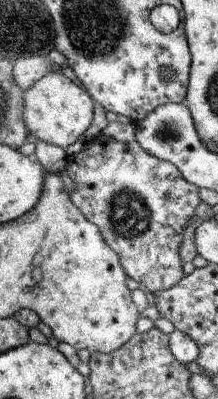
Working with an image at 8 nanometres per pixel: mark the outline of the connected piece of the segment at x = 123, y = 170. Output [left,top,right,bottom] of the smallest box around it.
[64,137,201,294]

